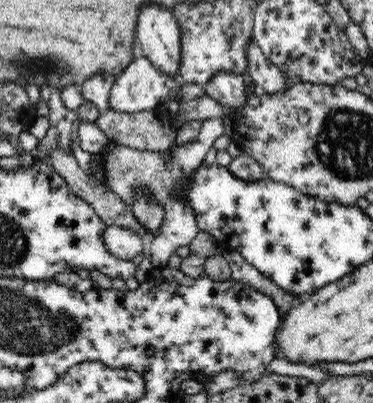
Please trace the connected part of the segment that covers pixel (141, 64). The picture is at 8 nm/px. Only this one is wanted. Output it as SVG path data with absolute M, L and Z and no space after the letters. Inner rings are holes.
M138 55L121 73L116 75L110 90L108 108L123 113L152 111L171 99L170 94L180 94L180 85L183 85L180 79L162 73L146 57Z

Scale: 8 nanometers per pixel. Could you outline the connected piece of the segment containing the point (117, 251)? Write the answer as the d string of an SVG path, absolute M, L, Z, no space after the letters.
M106 226L102 232L104 246L120 260L134 260L142 253L142 236L134 230L120 226Z

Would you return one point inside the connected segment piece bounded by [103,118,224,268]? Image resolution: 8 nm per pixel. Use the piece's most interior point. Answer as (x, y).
(164, 175)

